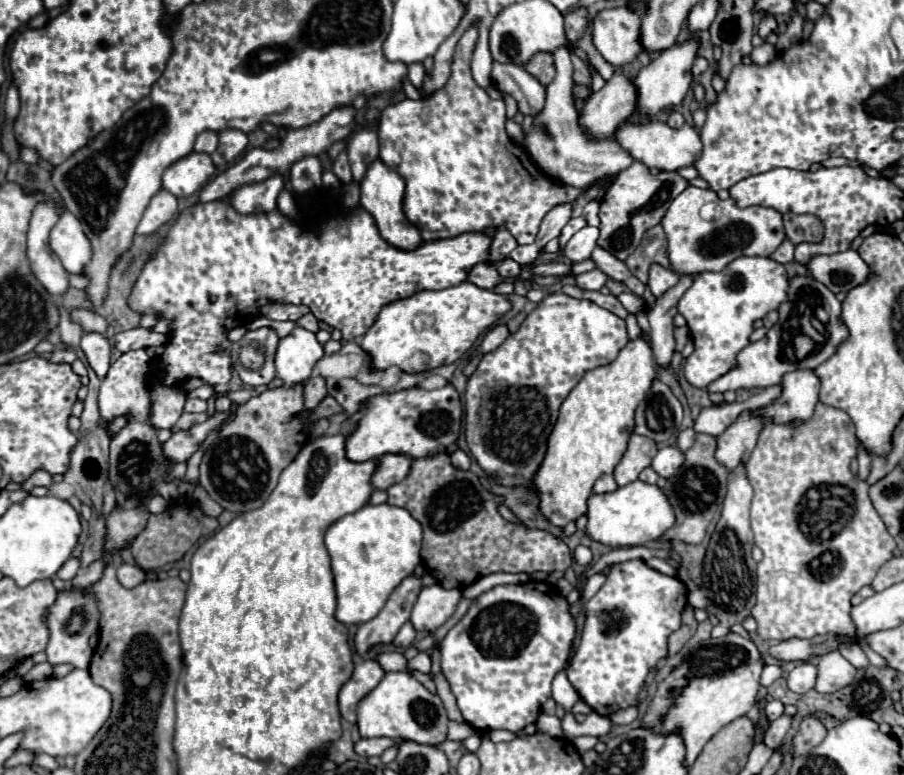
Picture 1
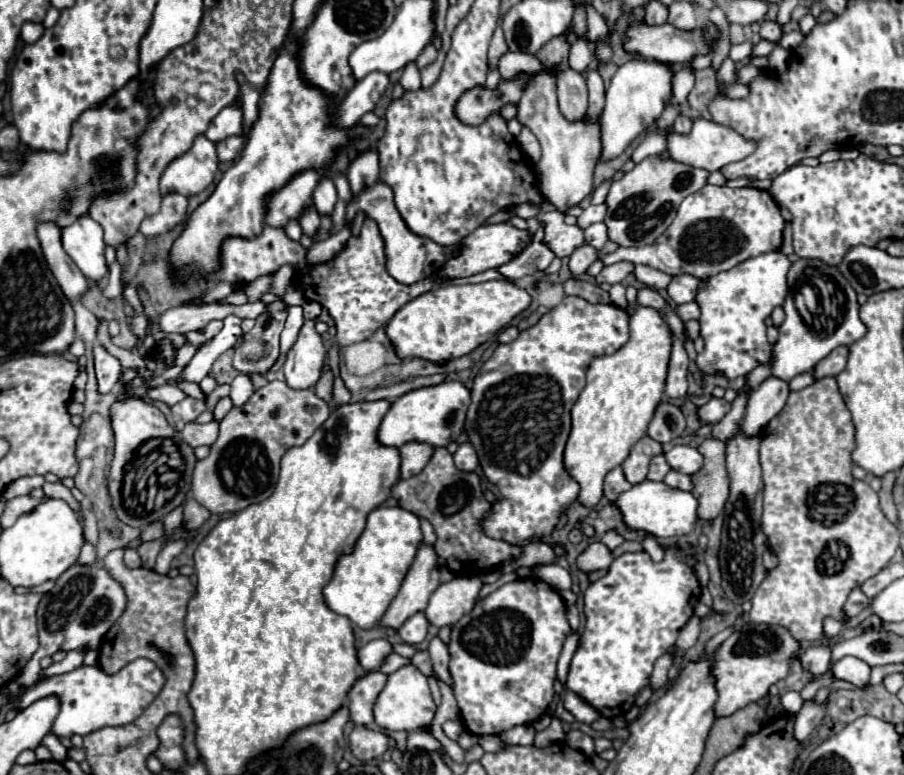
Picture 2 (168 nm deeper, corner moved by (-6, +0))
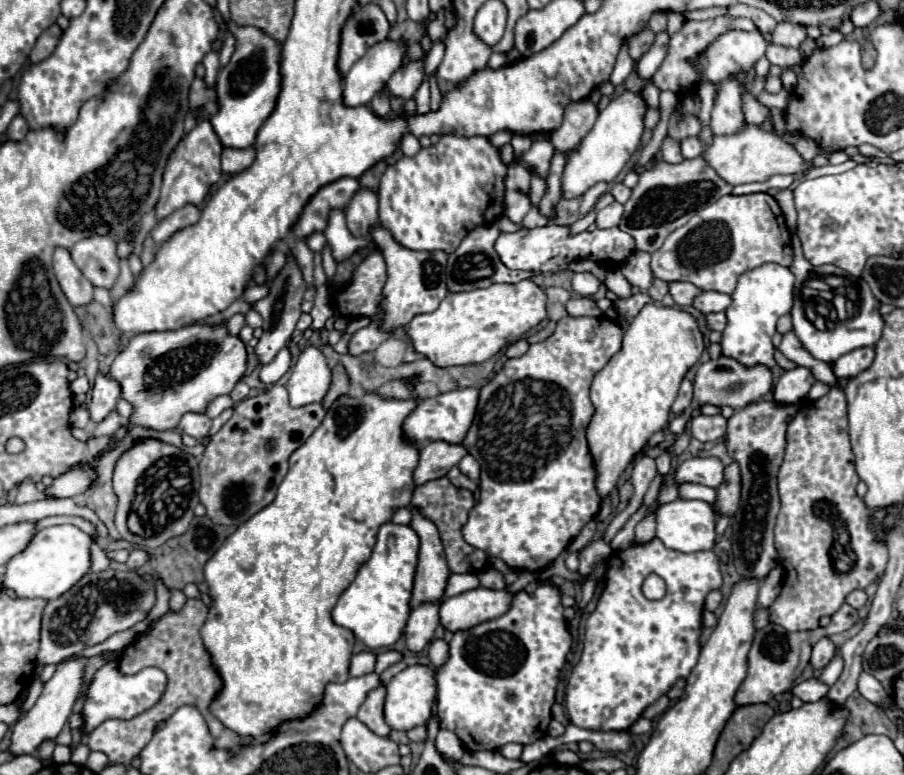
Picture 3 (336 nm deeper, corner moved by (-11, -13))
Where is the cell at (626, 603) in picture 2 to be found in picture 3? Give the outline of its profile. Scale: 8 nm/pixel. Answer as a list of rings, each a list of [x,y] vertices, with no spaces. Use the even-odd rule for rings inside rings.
[[[658,538],[644,546],[636,544],[624,552],[612,552],[606,566],[606,586],[596,610],[586,620],[584,652],[568,680],[566,710],[570,722],[578,728],[620,732],[628,730],[640,718],[644,708],[666,694],[678,678],[688,678],[700,654],[698,638],[702,632],[704,598],[710,590],[722,586],[722,576],[714,552],[684,554],[666,548]],[[652,572],[666,582],[666,596],[660,600],[648,600],[642,594],[642,582]]]

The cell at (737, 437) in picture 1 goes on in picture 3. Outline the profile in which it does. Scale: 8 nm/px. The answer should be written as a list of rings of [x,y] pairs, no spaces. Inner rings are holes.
[[[798,366],[794,370],[788,370],[780,376],[780,380],[774,384],[774,402],[776,404],[784,404],[784,406],[790,406],[790,404],[798,404],[806,398],[810,386],[814,384],[814,376],[810,374],[808,368],[804,366]]]

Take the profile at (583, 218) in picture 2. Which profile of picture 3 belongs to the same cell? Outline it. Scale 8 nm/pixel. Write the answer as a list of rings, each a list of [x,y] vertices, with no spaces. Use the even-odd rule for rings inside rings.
[[[612,202],[610,206],[602,208],[596,214],[596,228],[612,228],[612,226],[616,226],[620,222],[620,218],[622,218],[622,212],[624,212],[624,208],[618,202]]]

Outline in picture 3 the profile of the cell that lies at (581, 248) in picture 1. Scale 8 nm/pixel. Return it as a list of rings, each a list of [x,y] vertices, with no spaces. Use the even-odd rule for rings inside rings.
[[[576,272],[572,276],[572,288],[580,296],[592,296],[592,294],[596,294],[598,288],[600,288],[600,284],[602,282],[594,274],[590,274],[590,272]]]

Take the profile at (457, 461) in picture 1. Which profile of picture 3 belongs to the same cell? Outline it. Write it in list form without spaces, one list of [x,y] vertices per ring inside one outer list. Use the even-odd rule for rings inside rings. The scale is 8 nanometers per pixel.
[[[466,454],[462,460],[460,460],[460,464],[458,464],[458,468],[462,470],[462,474],[464,476],[468,476],[470,480],[478,480],[478,476],[480,476],[480,466],[478,466],[478,462],[470,456],[470,454]]]

